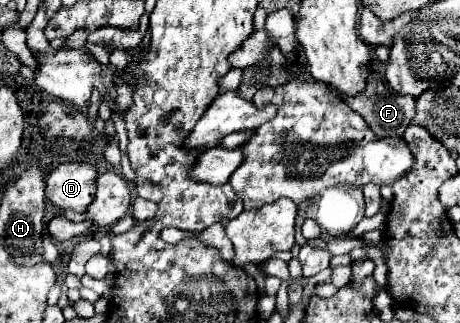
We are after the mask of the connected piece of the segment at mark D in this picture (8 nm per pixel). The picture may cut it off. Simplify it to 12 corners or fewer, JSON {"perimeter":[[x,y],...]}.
{"perimeter":[[90,163],[58,165],[46,197],[58,209],[84,213],[96,195]]}

